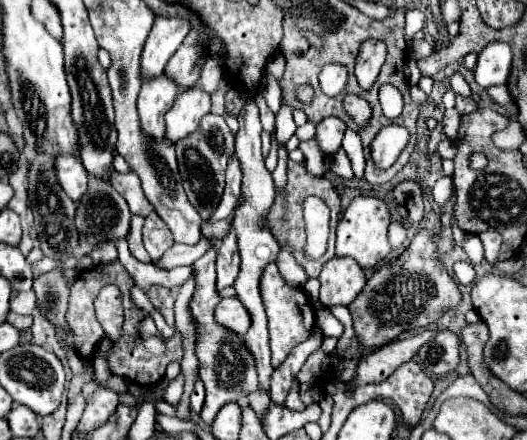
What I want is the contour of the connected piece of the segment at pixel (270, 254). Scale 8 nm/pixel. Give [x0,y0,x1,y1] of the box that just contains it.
[232,103,278,391]

